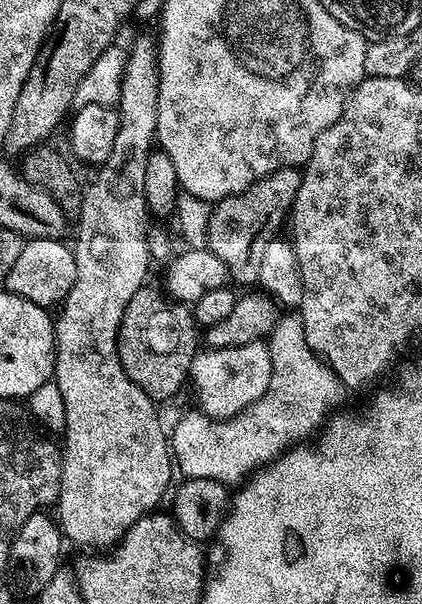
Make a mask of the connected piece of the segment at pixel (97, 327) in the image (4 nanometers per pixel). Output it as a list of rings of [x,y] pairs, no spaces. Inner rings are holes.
[[[139,36],[129,45],[127,53],[127,65],[124,66],[123,81],[120,84],[120,96],[117,101],[117,111],[119,115],[119,129],[116,137],[113,139],[112,152],[104,161],[99,172],[95,176],[92,184],[88,183],[83,190],[83,204],[79,207],[77,219],[79,219],[79,241],[73,244],[75,253],[75,261],[77,262],[77,278],[73,290],[69,290],[66,300],[63,301],[57,312],[57,319],[54,321],[55,326],[55,371],[53,373],[53,383],[57,386],[57,390],[61,390],[61,398],[65,402],[65,437],[67,441],[62,441],[61,451],[63,453],[63,473],[61,474],[61,490],[59,491],[59,499],[57,501],[57,509],[59,508],[59,516],[57,522],[63,529],[63,535],[68,541],[71,540],[75,544],[80,544],[83,548],[107,548],[111,550],[122,540],[123,535],[132,528],[142,516],[148,515],[156,507],[155,504],[163,495],[172,487],[171,484],[171,468],[173,472],[173,460],[169,455],[169,436],[163,432],[163,424],[159,421],[159,412],[156,401],[145,394],[145,390],[141,390],[141,386],[137,386],[137,382],[133,382],[129,378],[129,374],[125,374],[125,370],[121,366],[121,358],[119,357],[119,328],[122,326],[123,315],[129,306],[130,299],[133,294],[137,294],[139,288],[144,287],[148,283],[147,267],[153,264],[151,252],[148,248],[149,225],[147,226],[147,216],[149,217],[149,209],[147,199],[143,191],[145,190],[145,162],[149,158],[149,154],[153,150],[153,141],[156,139],[155,127],[157,126],[157,102],[159,101],[159,45],[156,37]]]

